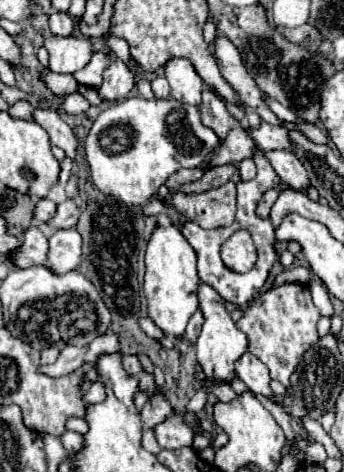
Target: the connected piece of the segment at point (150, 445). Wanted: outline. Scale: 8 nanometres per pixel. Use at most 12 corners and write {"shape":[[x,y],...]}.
{"shape":[[152,429],[144,433],[142,447],[154,455],[162,451]]}

